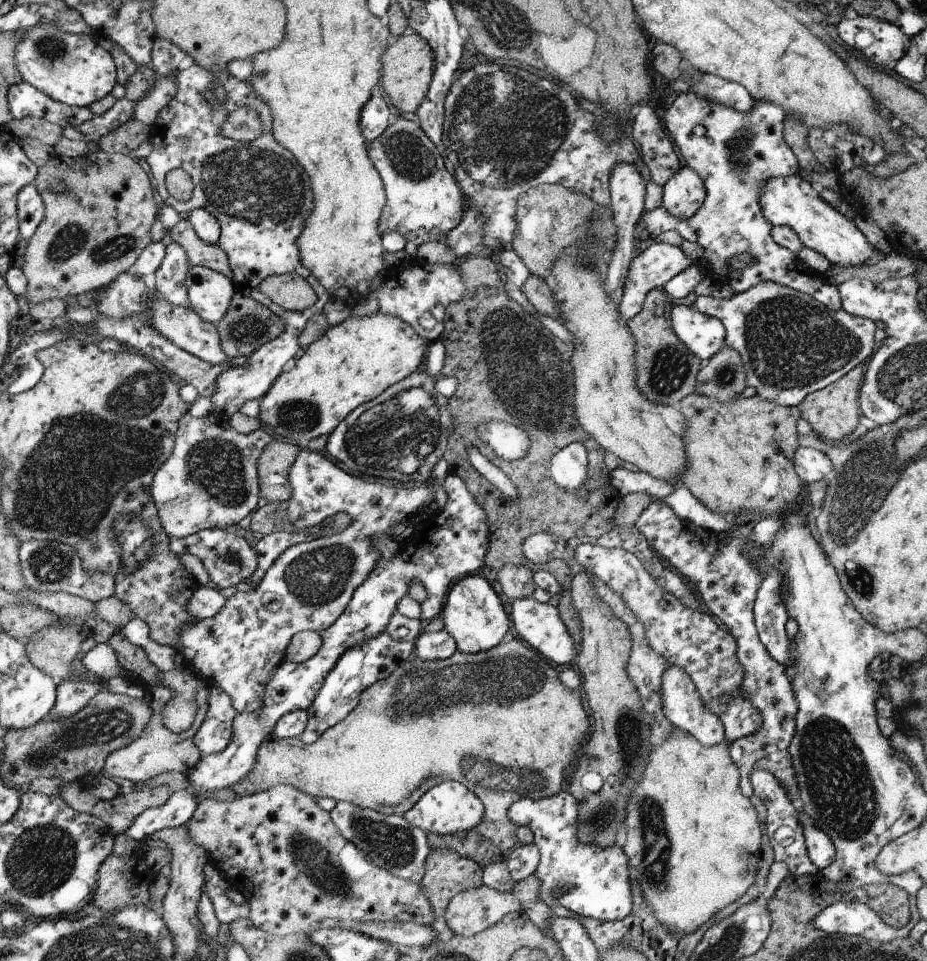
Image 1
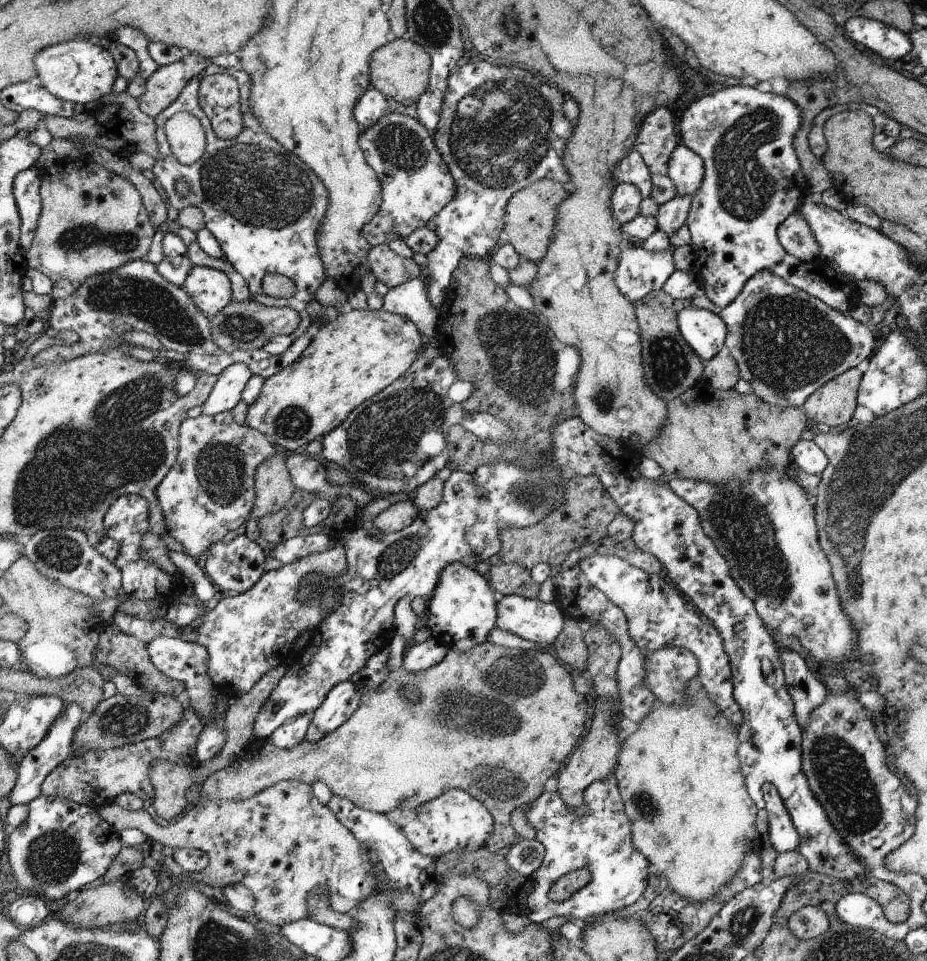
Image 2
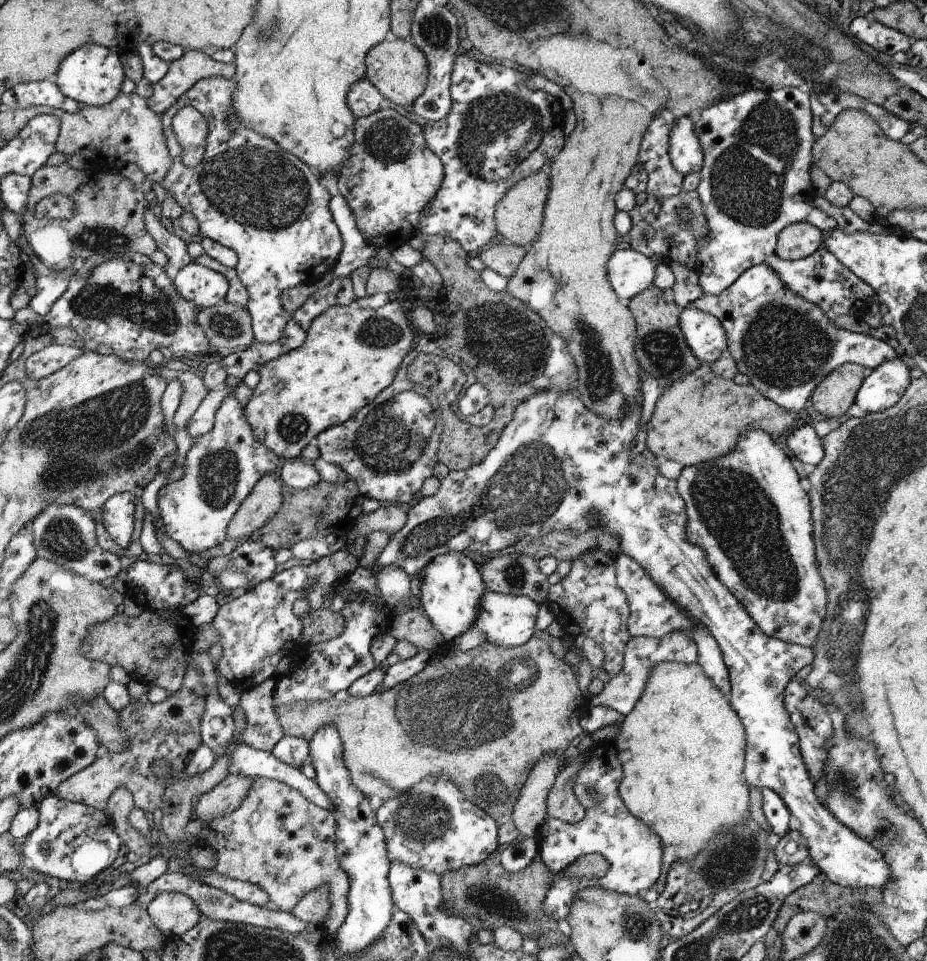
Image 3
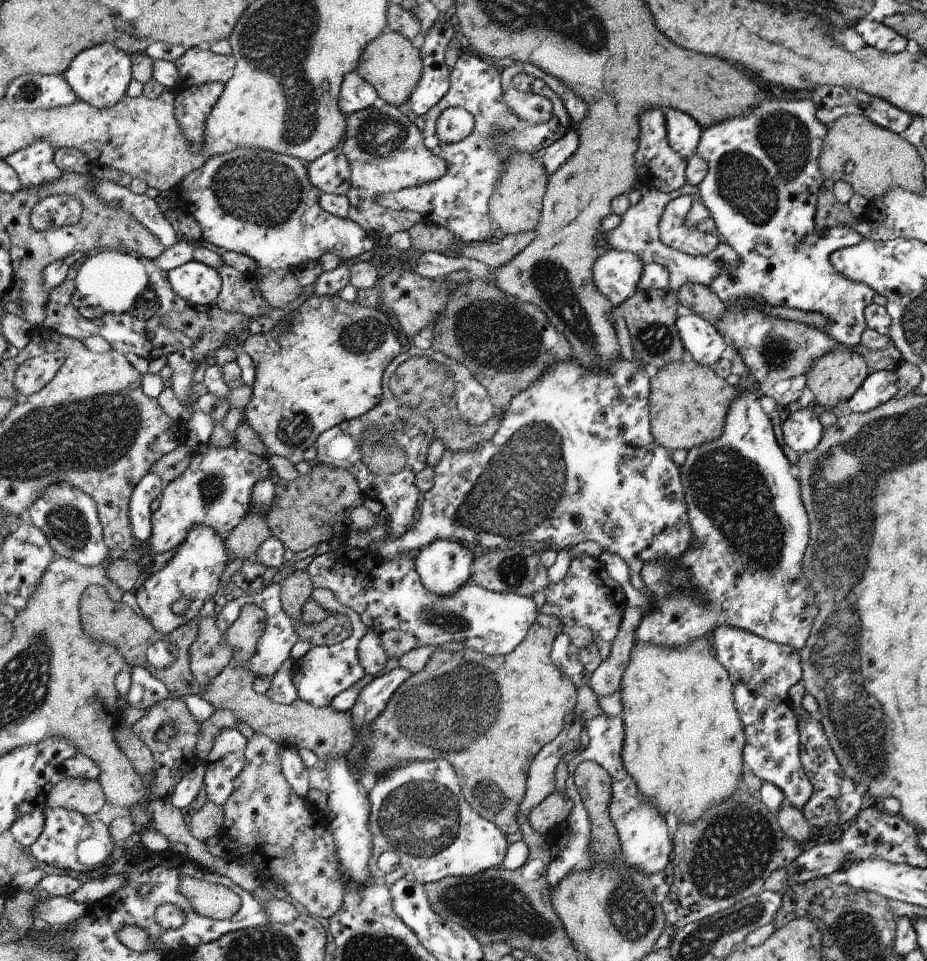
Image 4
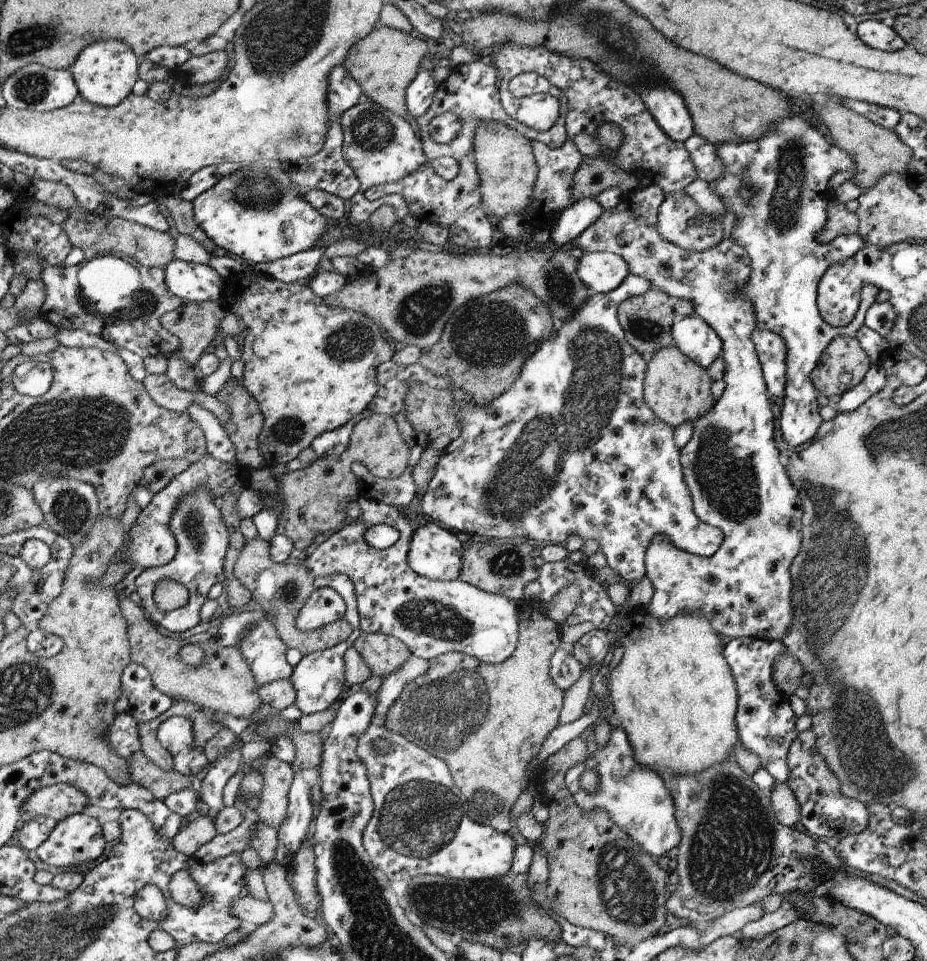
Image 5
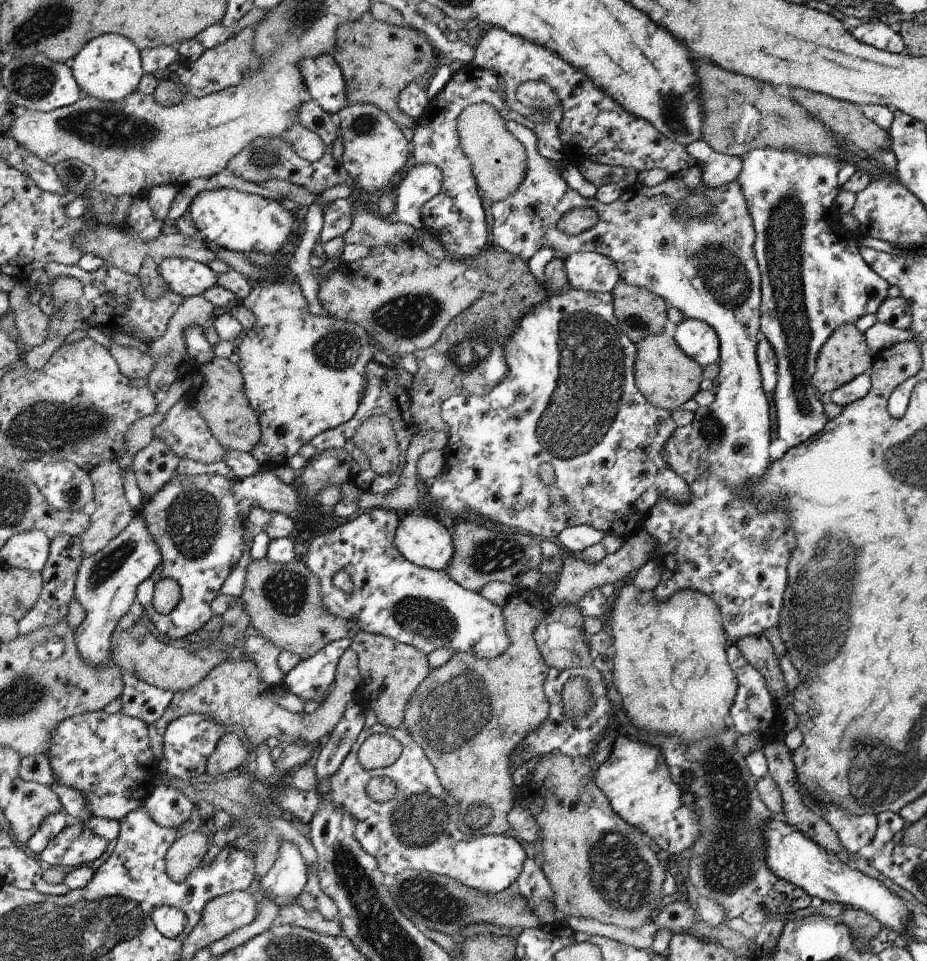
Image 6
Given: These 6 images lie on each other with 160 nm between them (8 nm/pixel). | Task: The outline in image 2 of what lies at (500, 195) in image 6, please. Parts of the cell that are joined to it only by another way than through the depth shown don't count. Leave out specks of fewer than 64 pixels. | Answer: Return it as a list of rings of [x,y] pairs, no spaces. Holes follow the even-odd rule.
[[[548,177],[537,180],[529,187],[518,191],[506,208],[503,230],[508,236],[508,243],[516,249],[516,252],[526,259],[538,262],[547,251],[555,231],[556,208],[560,208],[560,202],[567,199],[568,189],[561,182]]]

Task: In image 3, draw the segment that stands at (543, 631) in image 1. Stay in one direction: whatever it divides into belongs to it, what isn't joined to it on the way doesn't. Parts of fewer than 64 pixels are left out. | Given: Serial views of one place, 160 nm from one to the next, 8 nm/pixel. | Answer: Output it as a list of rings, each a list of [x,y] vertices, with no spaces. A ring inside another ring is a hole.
[[[490,591],[485,596],[483,607],[481,608],[481,616],[478,622],[474,624],[477,628],[486,634],[486,641],[494,643],[504,648],[518,647],[524,645],[528,640],[533,639],[536,632],[536,620],[540,605],[536,604],[532,598],[528,596],[515,596],[512,594],[503,594]]]

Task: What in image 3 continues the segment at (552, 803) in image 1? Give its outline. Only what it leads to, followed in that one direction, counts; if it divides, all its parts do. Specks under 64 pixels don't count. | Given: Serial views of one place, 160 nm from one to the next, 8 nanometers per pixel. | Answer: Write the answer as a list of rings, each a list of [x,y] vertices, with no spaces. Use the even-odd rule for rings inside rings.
[[[595,742],[586,758],[588,760],[584,762],[584,768],[574,780],[574,792],[578,802],[584,806],[586,816],[576,824],[546,816],[537,835],[539,858],[551,870],[553,878],[558,878],[556,882],[552,879],[544,902],[545,911],[557,921],[569,916],[576,894],[583,888],[602,887],[630,896],[642,895],[642,890],[648,890],[648,886],[656,884],[662,866],[662,842],[658,842],[657,834],[644,821],[638,820],[628,811],[621,797],[620,782],[624,779],[624,767],[614,742]],[[590,852],[598,852],[610,862],[604,878],[582,878],[576,882],[576,878],[560,876],[560,872],[576,862],[576,858]]]

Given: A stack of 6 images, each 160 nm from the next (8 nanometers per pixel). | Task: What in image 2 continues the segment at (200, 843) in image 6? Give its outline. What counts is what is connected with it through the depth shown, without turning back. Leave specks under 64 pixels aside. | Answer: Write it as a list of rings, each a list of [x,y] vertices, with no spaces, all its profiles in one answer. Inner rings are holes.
[[[488,641],[472,648],[470,651],[458,651],[449,649],[448,654],[441,663],[418,671],[415,673],[406,672],[400,667],[392,671],[384,683],[377,688],[376,691],[370,691],[361,700],[360,706],[354,711],[354,714],[336,731],[326,735],[321,742],[309,743],[304,740],[297,747],[293,749],[281,749],[277,745],[268,742],[258,750],[256,744],[248,745],[243,752],[243,756],[236,759],[229,767],[223,768],[214,774],[211,774],[202,784],[200,793],[200,801],[208,799],[209,801],[245,801],[257,795],[261,790],[275,785],[282,781],[298,781],[312,785],[315,780],[325,782],[334,795],[350,799],[355,805],[366,811],[377,811],[382,814],[394,815],[398,812],[398,806],[408,800],[408,798],[416,798],[420,804],[427,803],[429,800],[438,798],[442,793],[448,789],[465,789],[466,792],[477,797],[482,804],[492,813],[494,819],[495,829],[493,835],[487,840],[486,846],[488,850],[493,853],[498,853],[498,850],[512,846],[516,842],[516,831],[511,823],[511,812],[518,808],[521,804],[534,802],[544,790],[544,782],[556,772],[560,770],[564,758],[576,748],[582,732],[584,732],[584,722],[588,716],[588,702],[584,695],[576,694],[574,686],[572,686],[572,676],[564,670],[564,666],[558,662],[556,655],[550,650],[524,650],[513,649],[510,647],[500,647],[489,643]],[[470,714],[471,724],[473,730],[466,730],[470,724],[466,722],[466,716]],[[456,722],[460,722],[456,726]],[[475,731],[475,732],[474,732]],[[482,733],[482,734],[480,734]],[[452,744],[452,750],[450,750]]]

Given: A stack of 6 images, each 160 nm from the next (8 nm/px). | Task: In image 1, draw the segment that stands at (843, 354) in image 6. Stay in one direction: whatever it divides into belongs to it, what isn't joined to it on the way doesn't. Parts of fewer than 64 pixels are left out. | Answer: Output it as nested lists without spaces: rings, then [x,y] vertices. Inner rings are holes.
[[[864,363],[854,367],[848,375],[842,376],[836,382],[814,391],[804,402],[799,404],[802,409],[802,418],[809,422],[817,436],[830,438],[830,442],[842,440],[858,426],[860,410],[858,410],[856,402],[860,402],[858,392],[861,392],[860,384],[863,384],[862,376],[865,376]]]

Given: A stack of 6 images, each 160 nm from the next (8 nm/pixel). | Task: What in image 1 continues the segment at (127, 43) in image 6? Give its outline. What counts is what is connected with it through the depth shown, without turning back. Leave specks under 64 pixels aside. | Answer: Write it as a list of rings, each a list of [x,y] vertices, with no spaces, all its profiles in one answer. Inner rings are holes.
[[[37,26],[26,32],[17,54],[26,82],[37,86],[54,100],[77,107],[88,107],[112,92],[117,66],[104,46],[98,46],[87,35],[61,32],[54,26]]]

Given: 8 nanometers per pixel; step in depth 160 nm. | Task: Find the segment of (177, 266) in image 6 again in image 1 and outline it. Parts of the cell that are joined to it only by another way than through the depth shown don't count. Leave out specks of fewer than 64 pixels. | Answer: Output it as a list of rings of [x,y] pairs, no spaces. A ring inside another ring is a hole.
[[[196,265],[189,270],[186,277],[191,308],[202,320],[216,325],[225,318],[236,286],[224,273],[214,269]]]

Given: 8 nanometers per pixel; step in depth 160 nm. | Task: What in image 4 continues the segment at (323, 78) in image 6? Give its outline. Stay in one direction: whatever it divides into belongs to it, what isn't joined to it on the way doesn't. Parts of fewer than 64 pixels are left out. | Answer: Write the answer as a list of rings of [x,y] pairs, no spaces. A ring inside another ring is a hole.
[[[355,70],[346,76],[346,88],[342,86],[339,104],[341,112],[349,115],[353,112],[368,108],[377,98],[374,87],[366,82]]]

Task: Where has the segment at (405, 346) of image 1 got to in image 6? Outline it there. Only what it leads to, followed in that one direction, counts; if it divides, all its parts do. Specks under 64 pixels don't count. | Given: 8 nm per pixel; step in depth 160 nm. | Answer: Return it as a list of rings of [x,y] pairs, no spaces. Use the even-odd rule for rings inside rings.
[[[275,279],[274,282],[253,282],[251,283],[249,296],[235,303],[244,305],[246,308],[253,310],[257,318],[256,324],[251,329],[245,330],[240,336],[238,345],[236,346],[236,351],[240,357],[237,365],[243,376],[244,394],[252,410],[258,415],[261,426],[260,440],[256,443],[256,446],[253,446],[250,454],[256,458],[256,460],[259,460],[260,464],[273,468],[274,466],[283,465],[289,458],[297,454],[306,443],[312,442],[318,435],[330,429],[340,427],[342,423],[348,422],[357,414],[357,408],[360,406],[361,400],[364,398],[367,390],[368,380],[366,378],[366,368],[370,360],[372,360],[374,348],[372,348],[370,338],[368,338],[366,329],[362,325],[343,321],[332,316],[318,317],[310,312],[309,303],[305,299],[305,295],[302,293],[302,289],[300,289],[298,282],[276,282]]]

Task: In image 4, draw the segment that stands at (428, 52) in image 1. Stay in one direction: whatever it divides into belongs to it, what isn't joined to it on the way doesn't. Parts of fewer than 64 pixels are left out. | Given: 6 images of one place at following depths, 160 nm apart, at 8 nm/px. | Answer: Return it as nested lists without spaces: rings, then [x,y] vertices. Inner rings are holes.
[[[390,30],[382,32],[377,39],[366,46],[355,71],[374,87],[378,97],[395,107],[402,106],[409,100],[421,80],[420,74],[423,74],[418,50],[412,46],[410,40],[406,40],[405,36]]]

